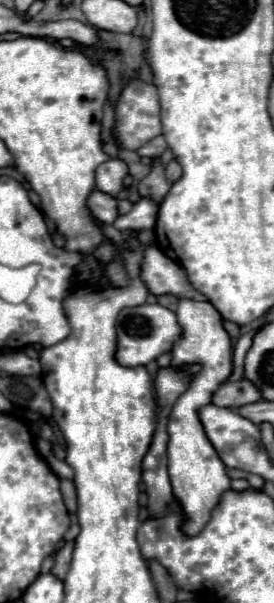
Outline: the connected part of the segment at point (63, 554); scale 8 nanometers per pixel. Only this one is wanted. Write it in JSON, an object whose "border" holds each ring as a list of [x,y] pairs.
{"border":[[[66,543],[66,545],[58,551],[56,561],[54,561],[54,567],[52,567],[52,571],[50,571],[54,577],[64,579],[64,575],[66,575],[66,571],[68,571],[68,565],[70,565],[70,559],[72,559],[72,547],[74,547],[74,543]]]}

